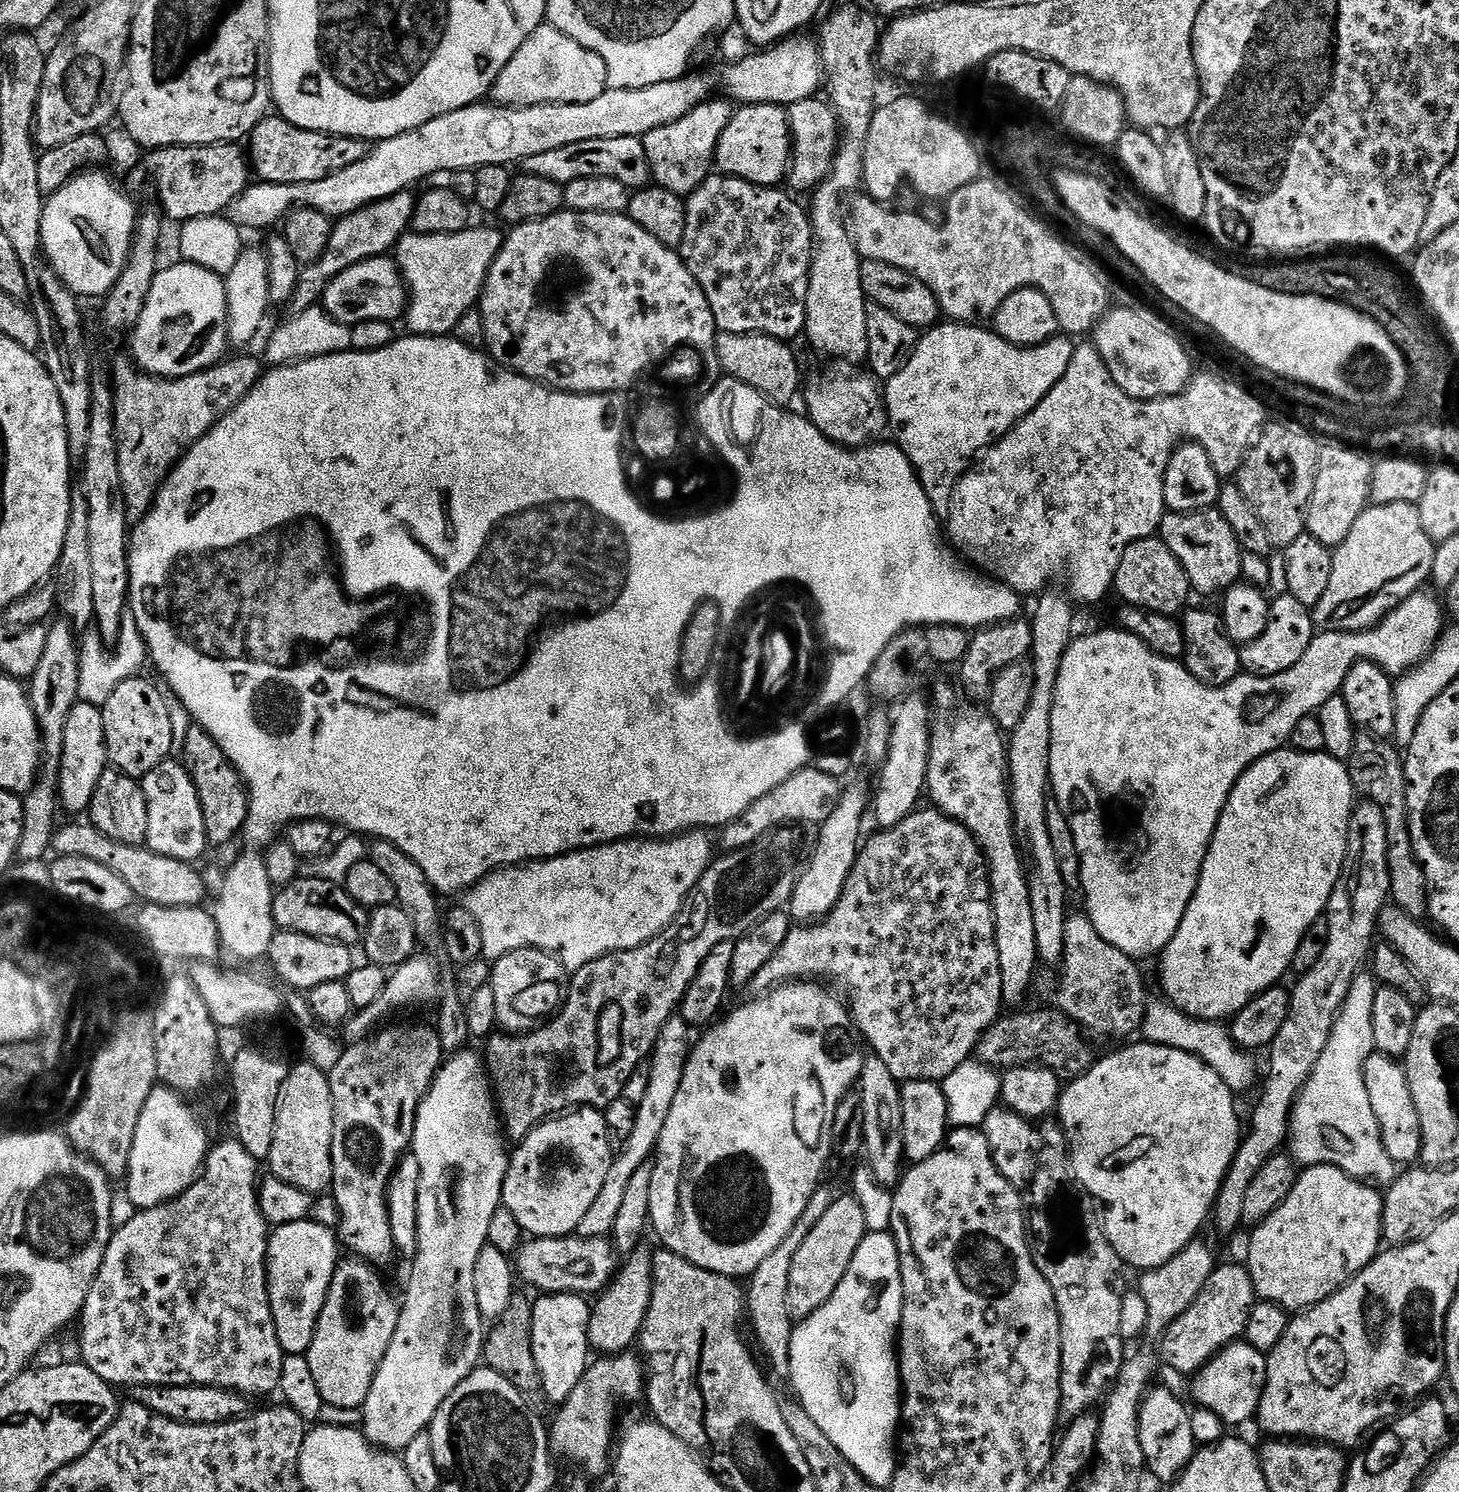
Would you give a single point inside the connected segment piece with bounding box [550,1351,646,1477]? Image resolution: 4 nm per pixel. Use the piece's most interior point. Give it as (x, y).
(582, 1432)

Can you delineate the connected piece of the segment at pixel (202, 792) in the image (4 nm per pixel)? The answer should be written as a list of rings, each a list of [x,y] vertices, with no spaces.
[[[192,726],[184,736],[182,763],[198,790],[198,802],[202,802],[202,818],[206,822],[209,845],[228,844],[235,836],[237,839],[248,820],[248,790],[243,776],[238,774],[230,758],[226,758],[222,746],[218,746],[204,728]]]

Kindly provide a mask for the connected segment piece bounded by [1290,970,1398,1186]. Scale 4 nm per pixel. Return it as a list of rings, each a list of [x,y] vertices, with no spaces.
[[[1361,970],[1354,978],[1350,994],[1346,994],[1346,1002],[1334,1022],[1330,1042],[1326,1042],[1326,1050],[1322,1050],[1318,1066],[1314,1066],[1310,1078],[1296,1098],[1296,1105],[1292,1108],[1290,1155],[1297,1165],[1304,1168],[1312,1168],[1316,1164],[1329,1164],[1341,1168],[1346,1175],[1353,1176],[1356,1180],[1371,1182],[1376,1186],[1387,1186],[1396,1179],[1398,1165],[1392,1161],[1390,1154],[1386,1154],[1380,1123],[1378,1118],[1374,1118],[1374,1106],[1370,1106],[1370,1094],[1366,1094],[1364,1081],[1366,1058],[1370,1058],[1372,1053],[1377,1051],[1374,1040],[1374,1000],[1377,989],[1378,981],[1371,971]]]

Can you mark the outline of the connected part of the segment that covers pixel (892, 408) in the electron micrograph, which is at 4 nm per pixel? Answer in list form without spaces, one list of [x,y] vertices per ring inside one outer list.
[[[955,322],[937,323],[921,335],[920,340],[916,343],[916,349],[912,351],[912,357],[906,362],[906,366],[902,366],[902,370],[898,370],[898,374],[894,374],[894,378],[887,380],[882,388],[884,406],[888,410],[888,428],[896,435],[893,436],[895,443],[900,445],[906,458],[910,458],[916,476],[920,479],[921,486],[924,487],[930,498],[932,509],[940,518],[946,518],[950,514],[950,502],[956,489],[956,483],[972,467],[977,457],[983,453],[985,448],[989,448],[991,444],[995,444],[996,441],[1005,436],[1022,418],[1030,415],[1038,406],[1038,402],[1042,402],[1042,398],[1046,398],[1046,394],[1050,394],[1050,390],[1054,390],[1054,386],[1058,386],[1062,374],[1066,374],[1066,370],[1070,366],[1074,344],[1069,337],[1063,334],[1057,334],[1044,344],[1039,344],[1033,348],[1019,348],[1016,344],[1006,342],[995,330],[988,329],[987,332],[984,328],[987,327]]]

